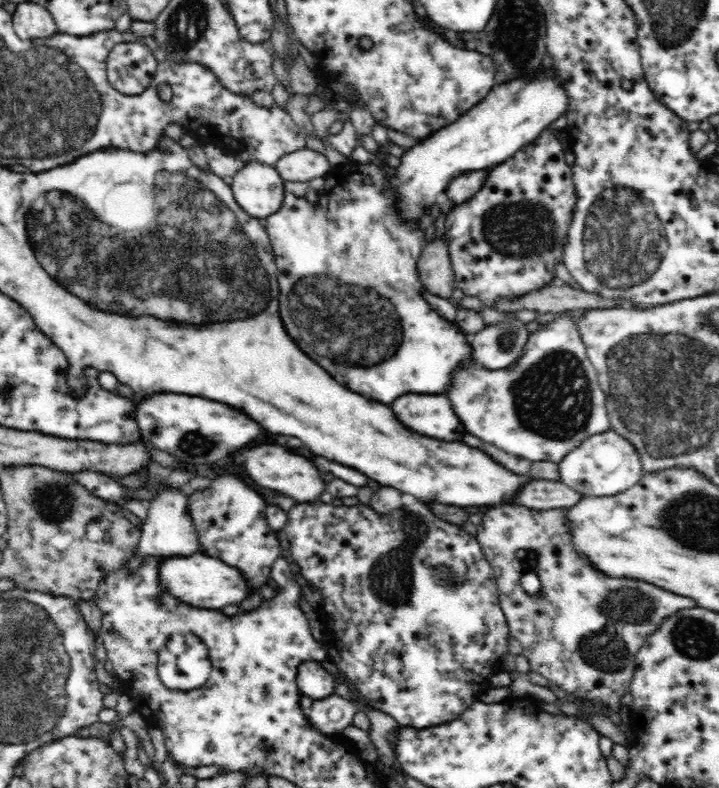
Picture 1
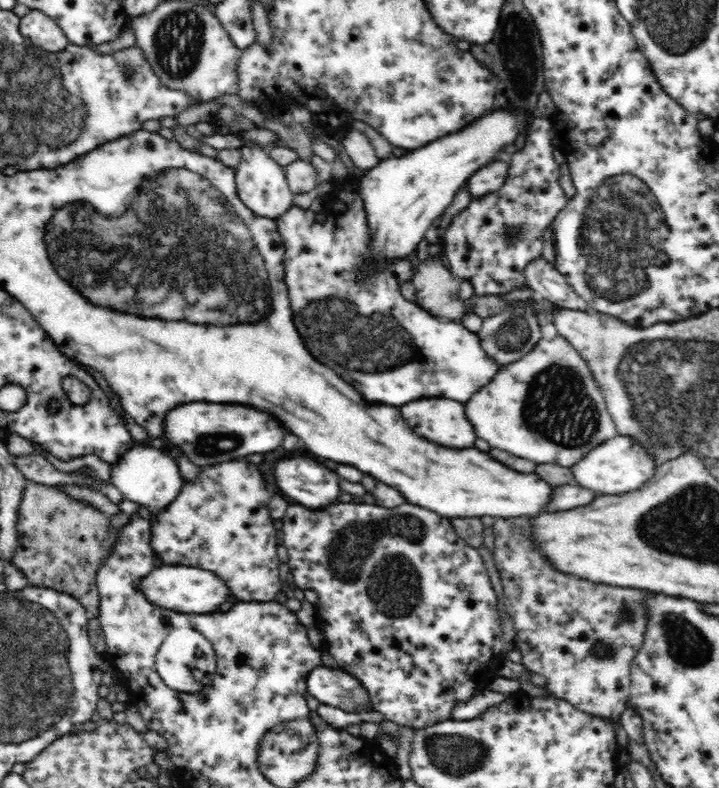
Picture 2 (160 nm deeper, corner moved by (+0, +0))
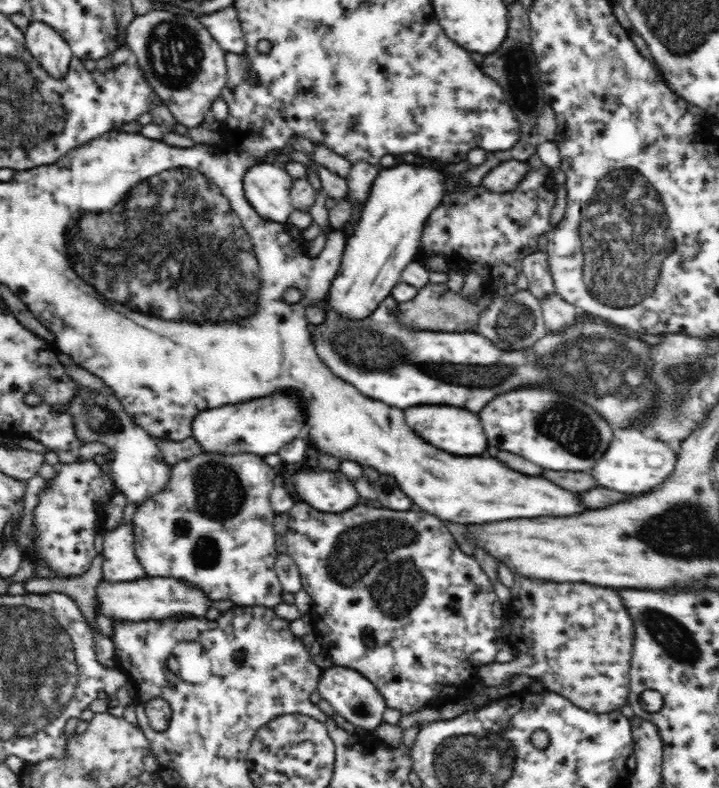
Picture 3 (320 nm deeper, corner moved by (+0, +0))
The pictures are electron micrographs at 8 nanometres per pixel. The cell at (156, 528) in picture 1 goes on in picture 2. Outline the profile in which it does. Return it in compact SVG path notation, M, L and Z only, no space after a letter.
M134 443L111 465L110 482L126 500L145 506L150 514L165 509L180 492L184 479L176 461L148 443Z

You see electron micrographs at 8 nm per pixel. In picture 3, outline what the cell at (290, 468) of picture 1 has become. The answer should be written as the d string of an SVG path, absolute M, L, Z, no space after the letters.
M302 470L291 476L302 502L321 513L340 513L358 504L358 490L342 472Z

